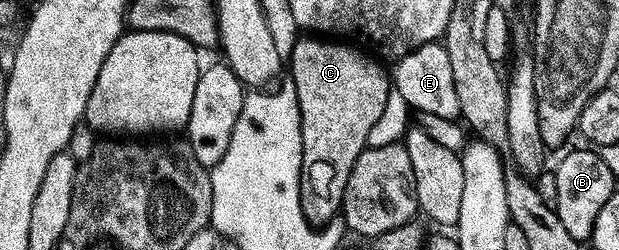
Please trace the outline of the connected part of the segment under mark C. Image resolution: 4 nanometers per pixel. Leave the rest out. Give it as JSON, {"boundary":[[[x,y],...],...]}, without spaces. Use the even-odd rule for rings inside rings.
{"boundary":[[[301,38],[297,42],[291,59],[289,61],[289,76],[295,80],[297,88],[297,98],[299,99],[299,114],[301,116],[301,127],[303,129],[303,162],[301,165],[301,172],[303,176],[298,177],[299,185],[301,186],[301,202],[303,203],[303,213],[305,218],[311,224],[312,228],[318,230],[336,223],[337,217],[343,211],[343,199],[347,193],[349,186],[349,178],[353,174],[353,166],[357,166],[357,158],[361,158],[361,154],[366,152],[369,145],[372,143],[371,135],[375,132],[375,127],[383,120],[383,115],[387,112],[387,103],[390,102],[391,96],[393,100],[393,80],[387,72],[382,68],[384,65],[378,59],[372,58],[366,51],[358,52],[355,48],[350,48],[350,43],[335,42],[339,44],[330,44],[330,39],[327,38]]]}

